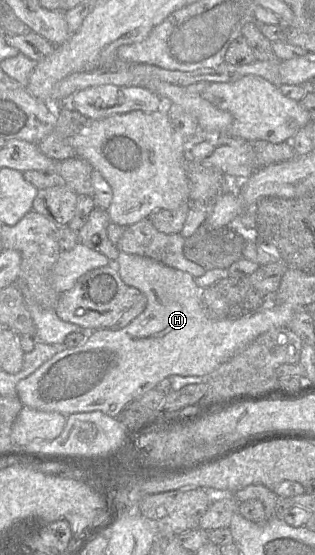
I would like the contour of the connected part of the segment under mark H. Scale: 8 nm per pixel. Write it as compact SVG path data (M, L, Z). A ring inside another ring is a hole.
M120 251L116 261L112 263L114 263L116 270L118 271L120 277L122 278L125 284L139 289L141 293L146 296L147 305L145 310L135 319L133 319L126 327L122 329L113 330L110 328L103 328L93 331L84 344L73 348L64 348L63 350L56 353L48 361L43 363L37 370L35 370L28 377L20 380L16 385L16 391L23 406L47 412L60 412L64 415L91 411L101 411L110 417L116 418L128 403L134 400L138 400L143 394L154 389L157 386L157 384L161 382L164 378L167 378L172 375L197 376L200 378L206 378L209 374L216 370L222 363L224 363L232 356L234 356L236 353L245 348L259 335L265 333L270 329L278 327L287 327L290 321L297 314L299 314L299 312L294 310L293 307L289 304L278 304L276 302L273 302L272 297L272 303L270 303L268 306L263 307L257 311L254 311L243 318L230 319L227 317L223 319L212 319L208 315L202 300L202 293L205 288L198 287L198 285L195 283L195 277L193 277L190 273L167 266L150 257L141 256L137 254L129 254Z

